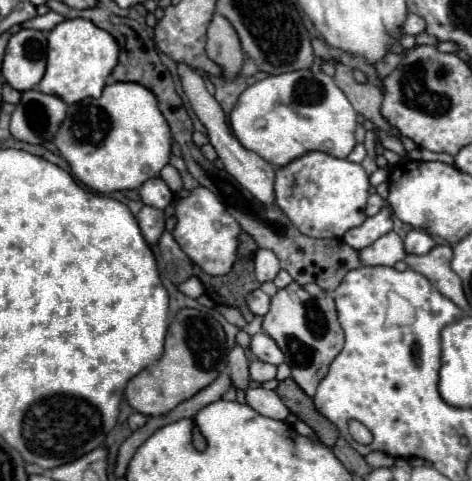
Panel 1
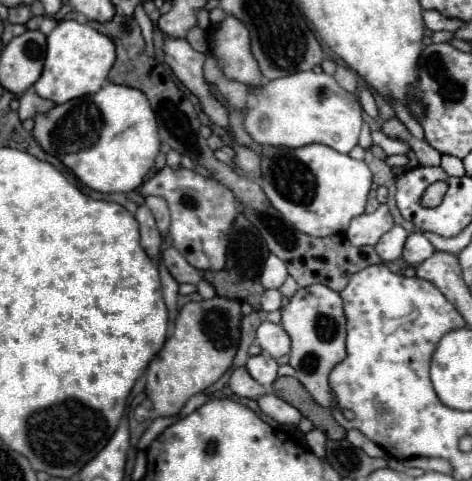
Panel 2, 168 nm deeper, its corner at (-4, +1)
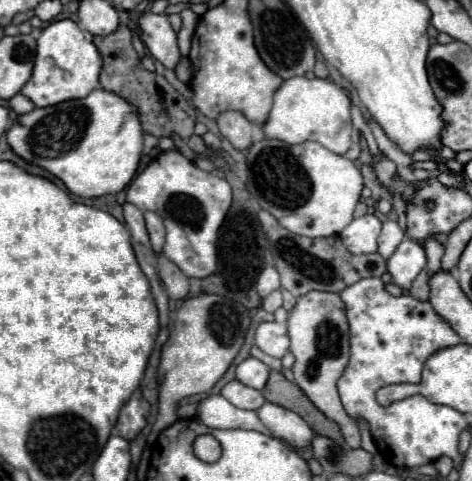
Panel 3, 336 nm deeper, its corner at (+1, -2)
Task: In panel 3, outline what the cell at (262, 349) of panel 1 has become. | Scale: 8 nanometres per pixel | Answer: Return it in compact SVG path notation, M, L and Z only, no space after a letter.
M263 322L255 332L255 344L269 356L283 358L289 350L287 328L277 322Z

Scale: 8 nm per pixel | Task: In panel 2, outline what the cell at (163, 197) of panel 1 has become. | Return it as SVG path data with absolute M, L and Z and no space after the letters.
M146 197L146 205L150 207L156 225L162 233L162 237L168 235L168 227L170 227L170 211L168 211L168 203L162 197Z

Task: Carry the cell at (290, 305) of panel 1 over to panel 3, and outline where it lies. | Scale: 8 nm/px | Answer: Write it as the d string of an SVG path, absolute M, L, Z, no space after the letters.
M315 290L299 296L295 308L289 312L287 328L291 338L291 352L295 356L295 364L291 368L295 374L295 384L327 418L335 420L341 426L343 438L351 448L361 448L359 426L345 414L335 386L349 362L349 324L339 294Z

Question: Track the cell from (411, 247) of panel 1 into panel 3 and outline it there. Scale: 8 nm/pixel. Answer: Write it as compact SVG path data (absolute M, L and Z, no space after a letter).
M405 238L395 254L387 260L387 272L393 276L393 284L401 288L409 288L415 276L425 268L427 258L421 242L413 238Z

